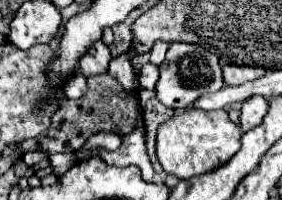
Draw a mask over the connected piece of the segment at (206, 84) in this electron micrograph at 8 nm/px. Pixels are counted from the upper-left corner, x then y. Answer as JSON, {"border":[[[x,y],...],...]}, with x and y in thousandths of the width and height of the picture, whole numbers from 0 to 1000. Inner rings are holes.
{"border":[[[610,215],[610,235],[589,265],[589,295],[567,335],[567,395],[553,415],[553,485],[610,545],[660,545],[674,535],[709,475],[759,465],[794,435],[787,395],[787,335],[773,285],[759,285],[752,255],[730,255],[723,235],[681,225],[681,215]]]}

